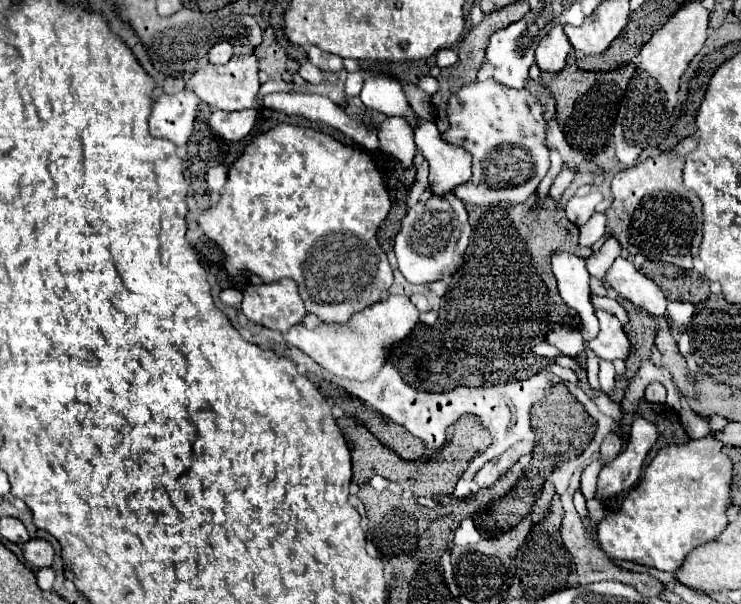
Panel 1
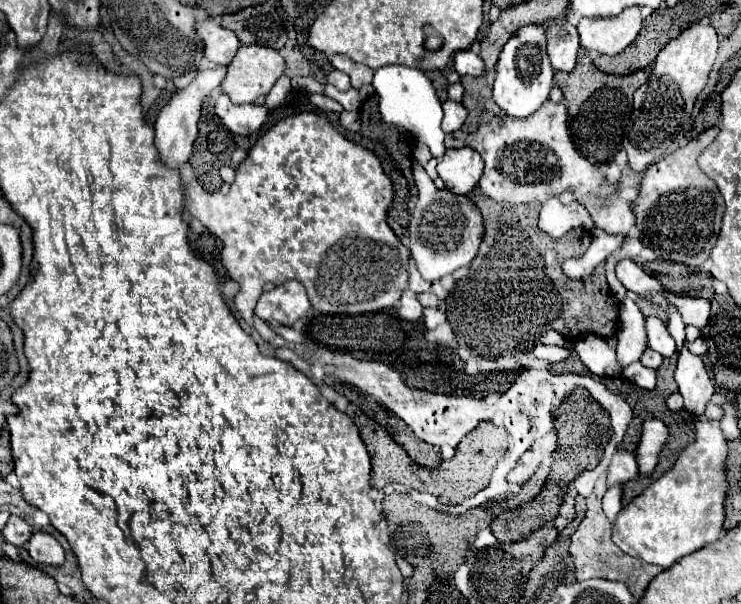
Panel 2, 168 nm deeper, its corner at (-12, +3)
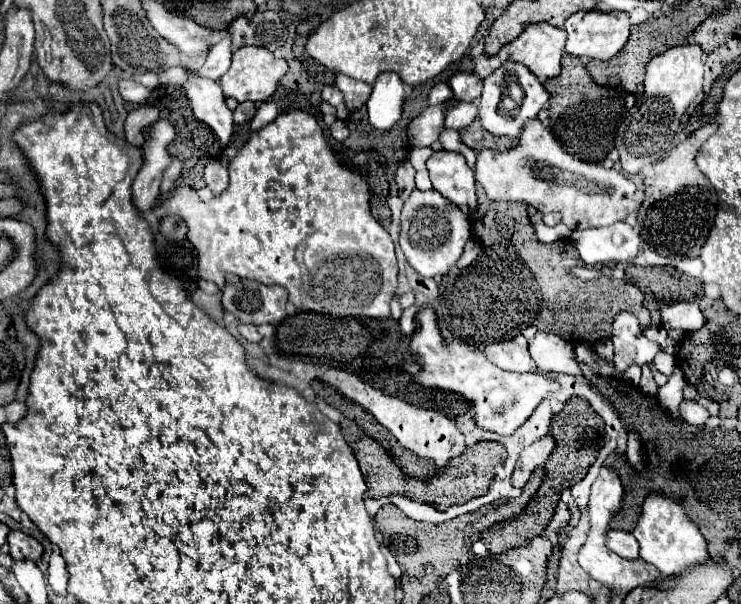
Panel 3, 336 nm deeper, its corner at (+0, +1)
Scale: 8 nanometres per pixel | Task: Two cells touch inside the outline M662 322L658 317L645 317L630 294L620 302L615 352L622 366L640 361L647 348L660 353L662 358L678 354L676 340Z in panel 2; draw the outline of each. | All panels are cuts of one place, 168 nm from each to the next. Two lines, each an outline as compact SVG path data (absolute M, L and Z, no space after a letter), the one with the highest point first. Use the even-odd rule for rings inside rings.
M627 295L619 306L619 330L615 335L617 359L622 366L640 361L649 346L645 315L632 295Z
M645 317L646 331L649 340L649 349L662 355L662 358L673 357L678 354L679 347L676 340L668 333L668 327L658 317Z

